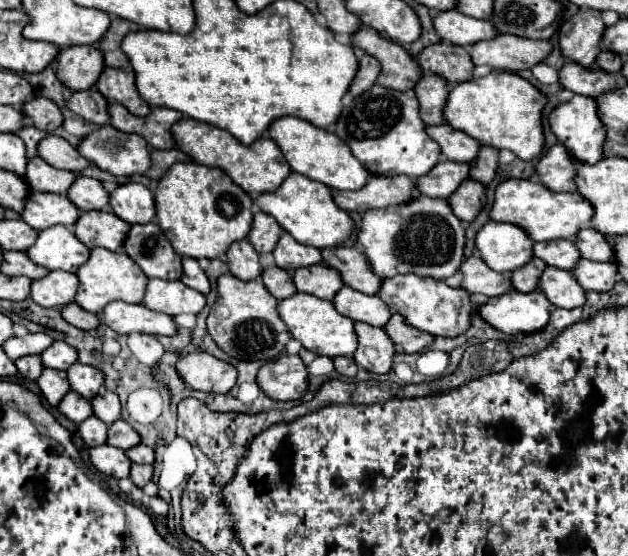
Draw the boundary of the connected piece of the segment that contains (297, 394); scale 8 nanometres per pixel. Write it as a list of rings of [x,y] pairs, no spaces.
[[[282,355],[262,365],[256,383],[274,401],[298,401],[308,389],[308,371],[298,355]]]

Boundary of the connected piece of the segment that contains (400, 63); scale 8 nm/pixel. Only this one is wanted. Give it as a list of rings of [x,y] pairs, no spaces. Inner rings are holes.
[[[360,27],[352,35],[352,47],[360,47],[364,53],[378,59],[382,71],[378,75],[378,85],[394,89],[394,91],[408,91],[418,83],[420,79],[420,67],[418,63],[406,53],[404,47],[398,43],[390,43],[388,39],[382,39],[376,31],[370,31]]]

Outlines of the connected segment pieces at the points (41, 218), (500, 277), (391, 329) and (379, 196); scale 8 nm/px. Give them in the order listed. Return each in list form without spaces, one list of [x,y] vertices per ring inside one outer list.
[[[30,191],[26,205],[20,213],[20,219],[28,223],[32,229],[42,231],[52,225],[64,225],[72,227],[78,219],[76,207],[66,201],[64,195],[56,193],[40,193],[40,191]]]
[[[476,255],[464,259],[464,263],[460,265],[460,273],[464,275],[460,287],[466,289],[470,295],[480,293],[486,297],[496,297],[496,295],[508,293],[512,289],[510,273],[490,271],[486,267],[486,263],[482,263],[482,259],[478,259]]]
[[[398,315],[390,317],[390,321],[384,325],[384,331],[394,345],[402,347],[404,353],[420,353],[434,341],[432,335],[426,335],[424,331],[414,331],[414,327],[406,327],[406,323],[398,319]]]
[[[370,175],[368,183],[358,191],[334,191],[334,203],[348,213],[364,213],[368,209],[384,209],[406,203],[414,197],[414,193],[414,179],[406,175]]]

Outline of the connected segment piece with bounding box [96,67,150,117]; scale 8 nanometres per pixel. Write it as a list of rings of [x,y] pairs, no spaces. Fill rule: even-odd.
[[[104,67],[102,75],[98,77],[96,87],[106,99],[124,105],[136,117],[146,117],[150,113],[150,107],[146,105],[146,101],[138,95],[138,91],[134,87],[132,71]]]

